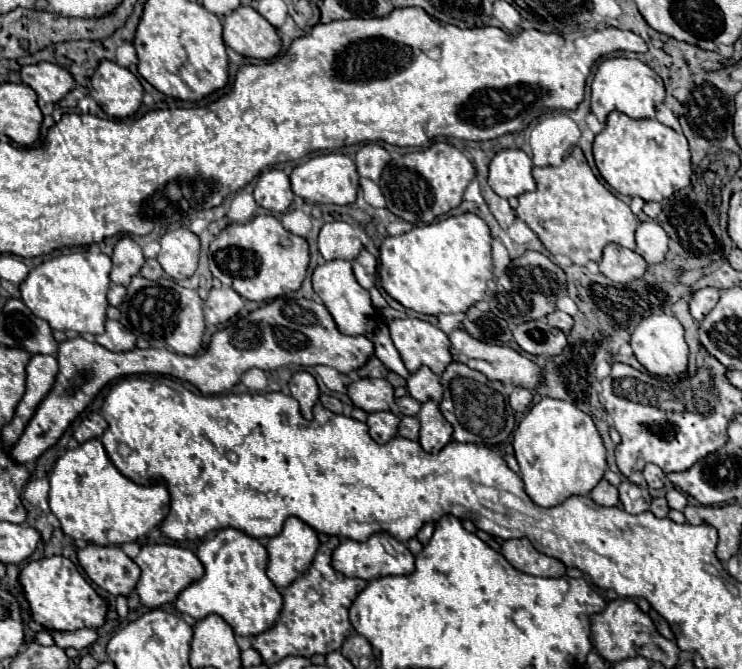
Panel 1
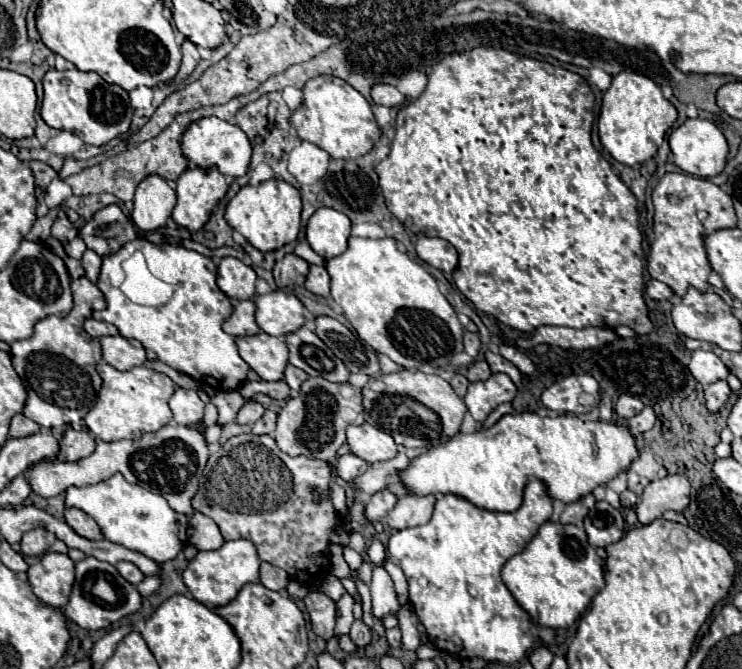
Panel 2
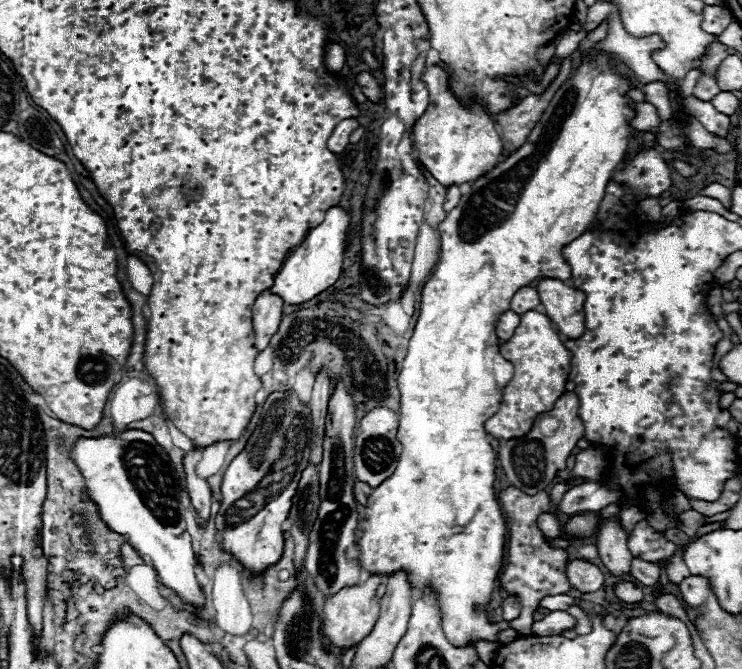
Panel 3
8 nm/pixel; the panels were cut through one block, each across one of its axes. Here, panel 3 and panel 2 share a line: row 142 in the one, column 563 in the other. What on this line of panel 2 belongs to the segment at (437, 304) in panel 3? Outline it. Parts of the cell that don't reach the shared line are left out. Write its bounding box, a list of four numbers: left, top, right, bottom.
[502,520,604,628]

